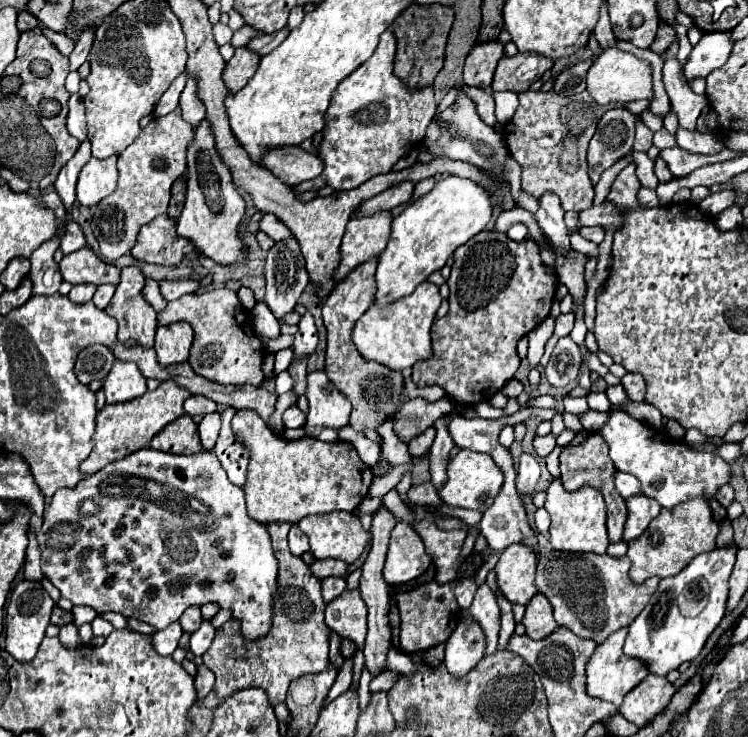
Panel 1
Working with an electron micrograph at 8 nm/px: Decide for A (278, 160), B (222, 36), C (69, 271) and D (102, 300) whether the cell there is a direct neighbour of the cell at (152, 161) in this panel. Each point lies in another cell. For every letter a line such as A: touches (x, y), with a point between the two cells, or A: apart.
A: apart
B: apart
C: touches (105, 259)
D: apart

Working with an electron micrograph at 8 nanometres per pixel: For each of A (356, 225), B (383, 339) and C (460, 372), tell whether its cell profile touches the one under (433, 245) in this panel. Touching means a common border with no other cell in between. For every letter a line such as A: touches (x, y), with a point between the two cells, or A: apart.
A: touches (388, 238)
B: touches (400, 298)
C: touches (468, 240)

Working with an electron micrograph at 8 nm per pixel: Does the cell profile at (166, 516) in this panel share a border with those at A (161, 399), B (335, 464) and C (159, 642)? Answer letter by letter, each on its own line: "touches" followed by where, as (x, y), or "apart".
A: touches (116, 460)
B: touches (247, 511)
C: touches (168, 625)

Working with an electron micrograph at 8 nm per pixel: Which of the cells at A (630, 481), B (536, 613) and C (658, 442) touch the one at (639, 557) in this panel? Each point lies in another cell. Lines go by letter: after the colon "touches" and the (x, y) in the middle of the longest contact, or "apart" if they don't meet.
A: apart
B: apart
C: touches (684, 500)

